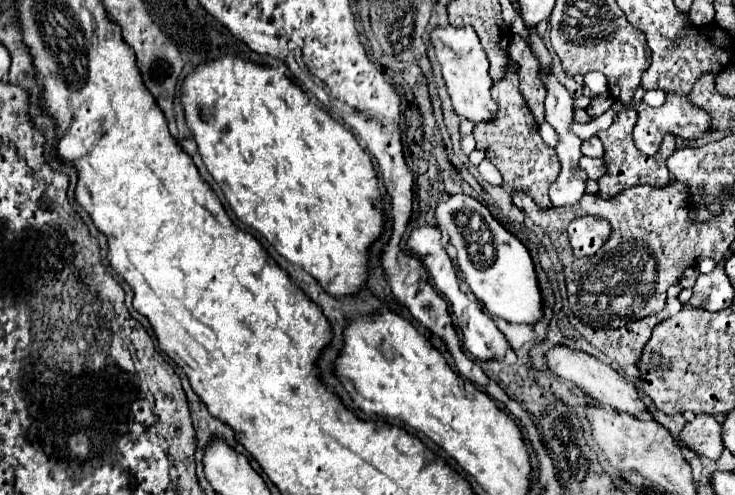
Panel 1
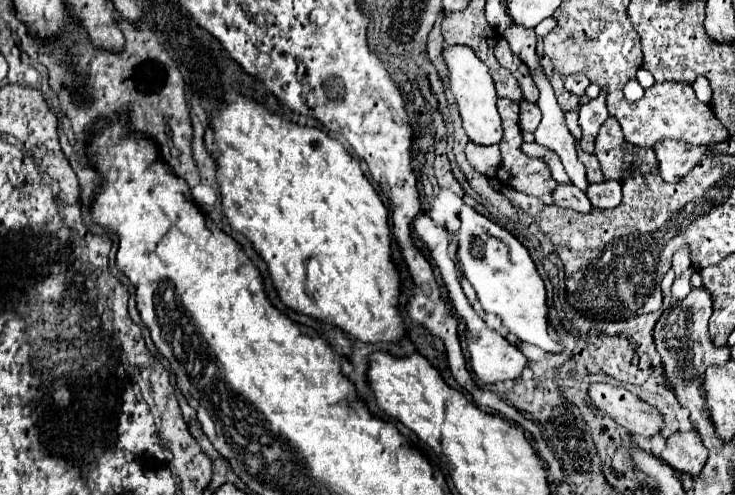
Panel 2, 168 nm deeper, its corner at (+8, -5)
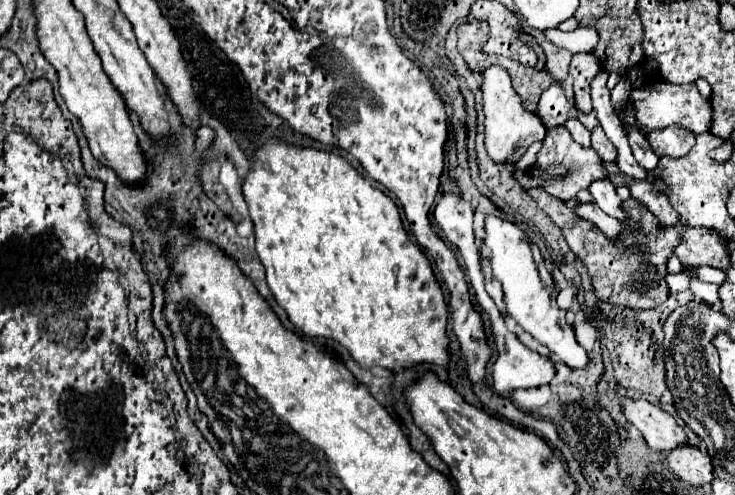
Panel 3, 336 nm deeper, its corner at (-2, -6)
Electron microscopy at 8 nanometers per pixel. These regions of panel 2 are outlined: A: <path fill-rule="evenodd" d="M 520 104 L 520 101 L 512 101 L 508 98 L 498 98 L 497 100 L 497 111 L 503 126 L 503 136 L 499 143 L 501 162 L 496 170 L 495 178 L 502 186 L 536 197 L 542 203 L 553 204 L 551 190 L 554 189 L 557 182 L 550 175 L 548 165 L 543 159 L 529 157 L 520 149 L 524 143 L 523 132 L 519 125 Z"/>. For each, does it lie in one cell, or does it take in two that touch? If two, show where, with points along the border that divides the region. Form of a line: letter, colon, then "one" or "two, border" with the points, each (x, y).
A: one

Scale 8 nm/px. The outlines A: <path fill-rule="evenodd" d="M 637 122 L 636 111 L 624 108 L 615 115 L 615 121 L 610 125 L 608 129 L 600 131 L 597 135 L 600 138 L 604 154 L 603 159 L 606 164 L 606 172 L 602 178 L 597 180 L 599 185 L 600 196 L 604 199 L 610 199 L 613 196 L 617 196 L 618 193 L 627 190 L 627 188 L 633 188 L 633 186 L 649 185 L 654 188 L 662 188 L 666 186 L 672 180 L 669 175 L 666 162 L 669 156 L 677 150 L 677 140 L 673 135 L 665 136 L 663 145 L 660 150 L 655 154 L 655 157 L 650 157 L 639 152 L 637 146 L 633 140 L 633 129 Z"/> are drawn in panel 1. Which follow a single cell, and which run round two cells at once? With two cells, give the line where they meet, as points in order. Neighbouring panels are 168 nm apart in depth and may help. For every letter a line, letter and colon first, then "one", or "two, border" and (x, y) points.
A: one

